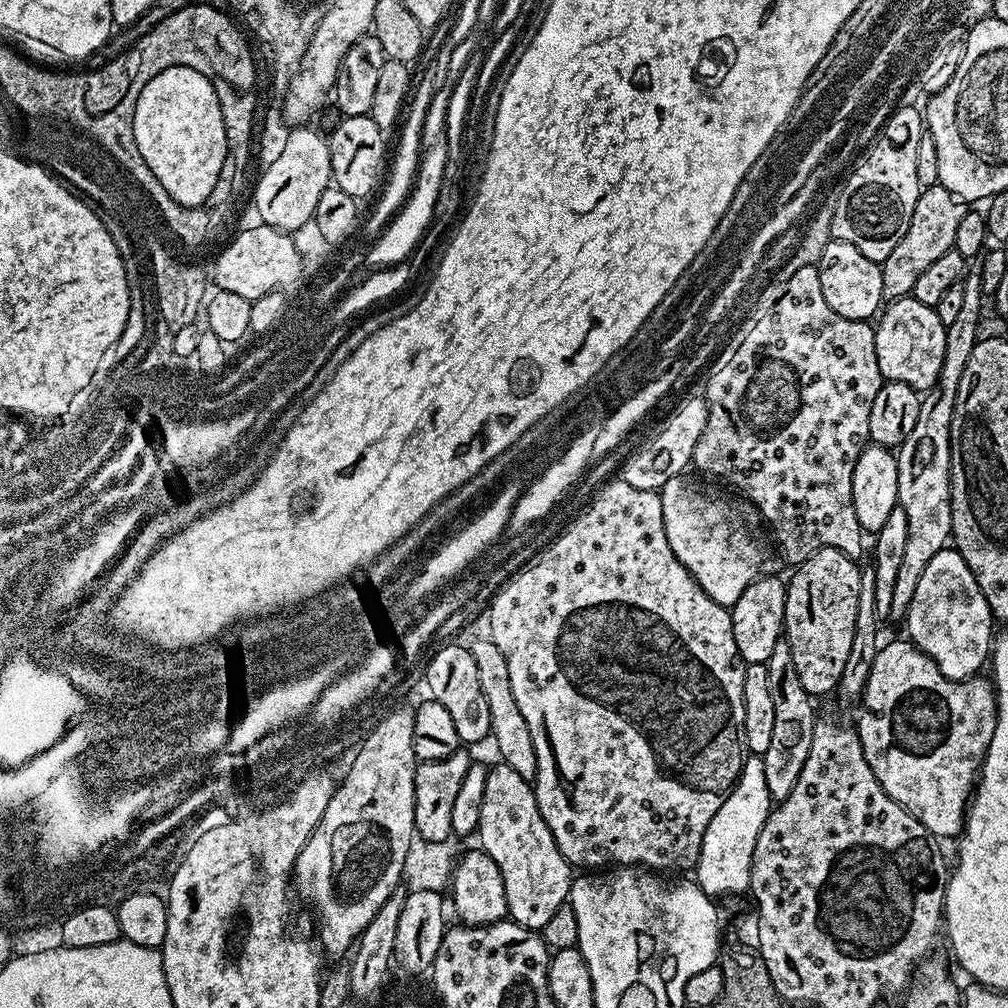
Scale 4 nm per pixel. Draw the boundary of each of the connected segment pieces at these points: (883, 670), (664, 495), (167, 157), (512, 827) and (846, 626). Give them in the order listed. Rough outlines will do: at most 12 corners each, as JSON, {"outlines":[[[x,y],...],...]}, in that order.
{"outlines":[[[881,643],[866,762],[937,838],[963,833],[996,690]],[[688,474],[659,488],[666,542],[714,602],[773,571],[760,511]],[[200,69],[142,86],[136,152],[182,207],[230,156],[220,93]],[[503,762],[486,778],[479,847],[508,916],[542,930],[574,872],[535,787]],[[818,550],[787,581],[784,635],[813,698],[854,643],[861,565]]]}

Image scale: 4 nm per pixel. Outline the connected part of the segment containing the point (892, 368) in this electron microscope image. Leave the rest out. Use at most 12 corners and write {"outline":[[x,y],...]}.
{"outline":[[913,296],[879,313],[885,381],[921,394],[946,358],[946,326]]}

